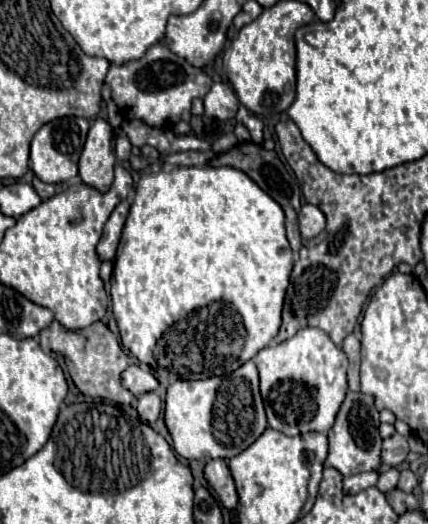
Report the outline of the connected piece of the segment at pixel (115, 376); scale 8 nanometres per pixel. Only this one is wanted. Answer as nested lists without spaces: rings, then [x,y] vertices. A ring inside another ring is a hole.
[[[53,321],[47,329],[41,331],[40,343],[41,346],[51,347],[53,352],[59,351],[65,357],[71,379],[85,397],[101,397],[119,405],[137,405],[137,397],[121,385],[121,373],[129,367],[129,357],[105,323],[97,321],[87,329],[69,331],[61,323]]]

